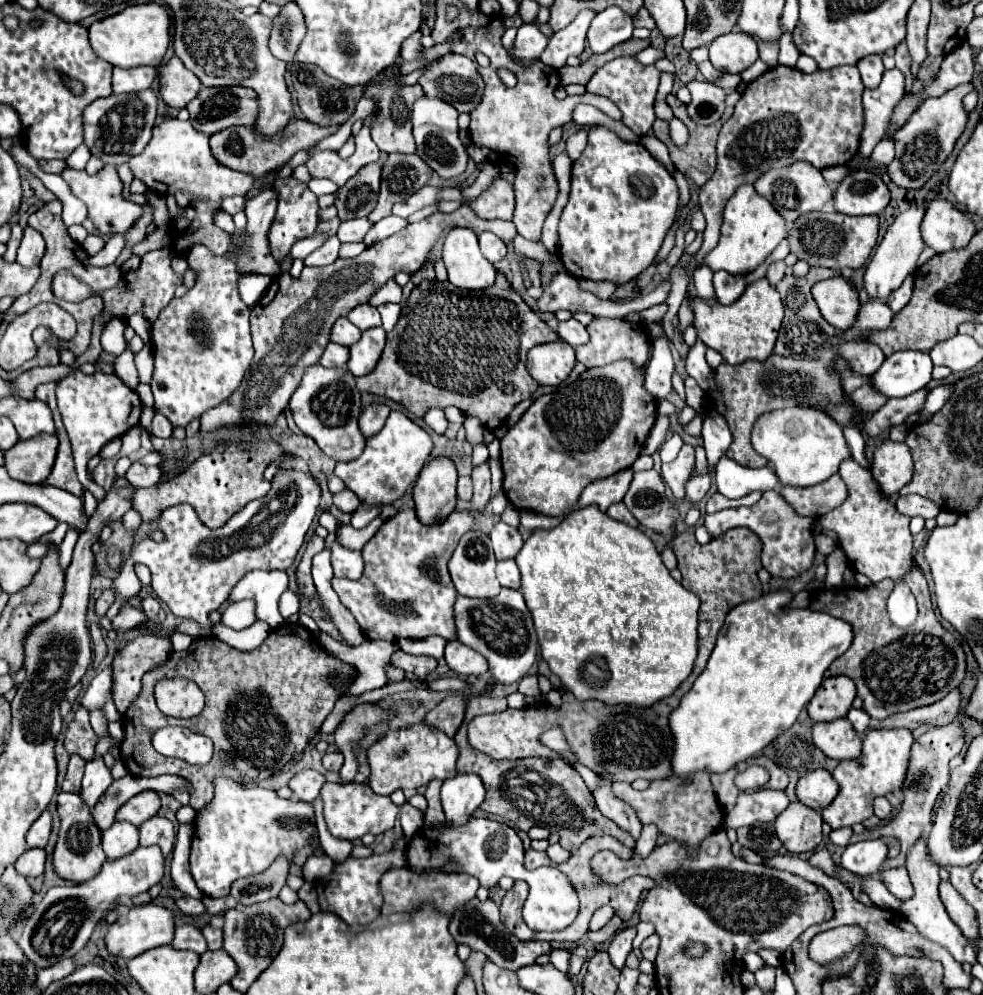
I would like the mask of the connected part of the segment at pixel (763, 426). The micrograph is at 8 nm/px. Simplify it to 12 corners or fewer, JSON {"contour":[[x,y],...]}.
{"contour":[[815,405],[761,415],[753,449],[779,483],[817,485],[851,457]]}

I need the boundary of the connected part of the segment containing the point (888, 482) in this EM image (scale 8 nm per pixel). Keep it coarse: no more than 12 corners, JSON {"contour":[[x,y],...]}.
{"contour":[[905,443],[875,449],[871,475],[885,497],[911,481]]}

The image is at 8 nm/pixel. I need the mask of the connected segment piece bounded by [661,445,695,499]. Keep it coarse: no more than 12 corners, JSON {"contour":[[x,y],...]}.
{"contour":[[683,445],[661,475],[675,499],[695,467],[695,451]]}

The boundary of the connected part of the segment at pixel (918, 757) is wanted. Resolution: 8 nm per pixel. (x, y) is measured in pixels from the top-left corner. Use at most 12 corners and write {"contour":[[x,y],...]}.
{"contour":[[961,721],[933,727],[911,747],[901,811],[881,827],[905,865],[923,837],[949,761],[965,745]]}

